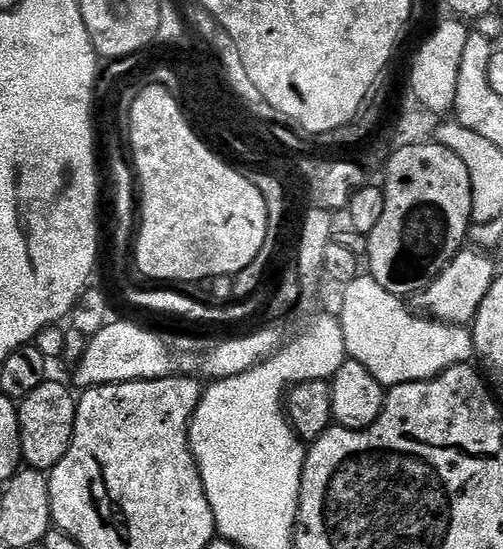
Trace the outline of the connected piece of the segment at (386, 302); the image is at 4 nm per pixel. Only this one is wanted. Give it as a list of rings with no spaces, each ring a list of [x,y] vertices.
[[[358,276],[341,292],[340,320],[347,354],[368,367],[381,385],[426,381],[454,365],[467,364],[469,357],[475,356],[474,335],[469,328],[419,315],[403,298],[384,291],[372,276]]]

